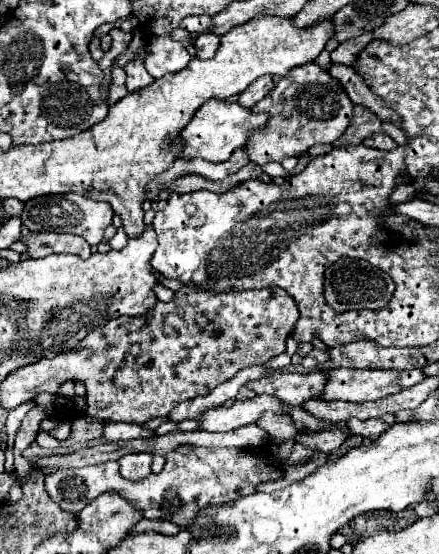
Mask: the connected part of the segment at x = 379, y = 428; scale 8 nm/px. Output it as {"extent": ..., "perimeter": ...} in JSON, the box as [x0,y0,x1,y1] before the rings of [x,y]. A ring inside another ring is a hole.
{"extent":[347,414,397,440],"perimeter":[[[385,414],[385,416],[379,416],[379,418],[369,418],[369,420],[349,420],[347,422],[351,432],[353,434],[359,434],[363,438],[371,438],[371,440],[377,440],[381,436],[381,432],[389,430],[393,424],[397,424],[397,418],[393,414]]]}

